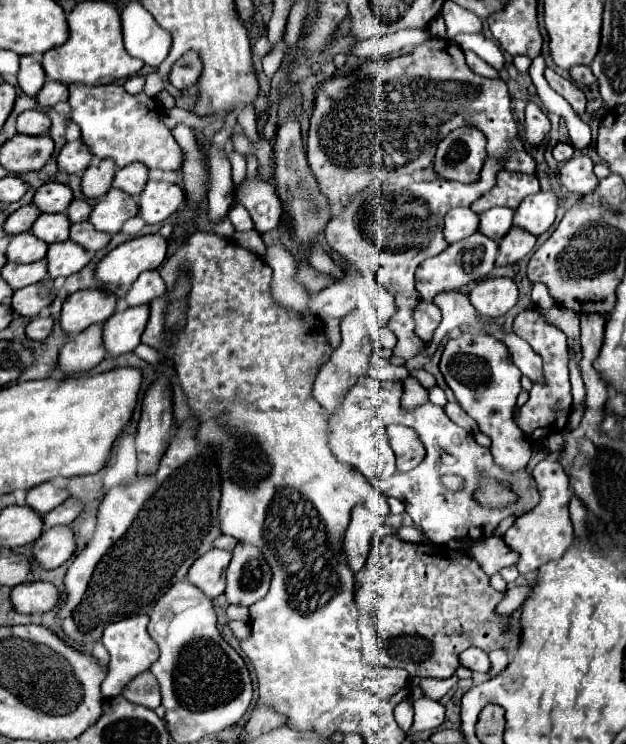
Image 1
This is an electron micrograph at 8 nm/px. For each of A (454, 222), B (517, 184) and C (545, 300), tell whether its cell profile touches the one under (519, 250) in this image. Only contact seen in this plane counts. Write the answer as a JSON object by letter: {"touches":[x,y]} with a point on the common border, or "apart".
{"A":"apart","B":"apart","C":"apart"}

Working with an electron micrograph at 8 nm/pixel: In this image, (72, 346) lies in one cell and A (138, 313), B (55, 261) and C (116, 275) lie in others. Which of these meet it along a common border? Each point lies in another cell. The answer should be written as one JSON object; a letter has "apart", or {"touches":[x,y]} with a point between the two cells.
{"A":{"touches":[102,341]},"B":"apart","C":"apart"}

